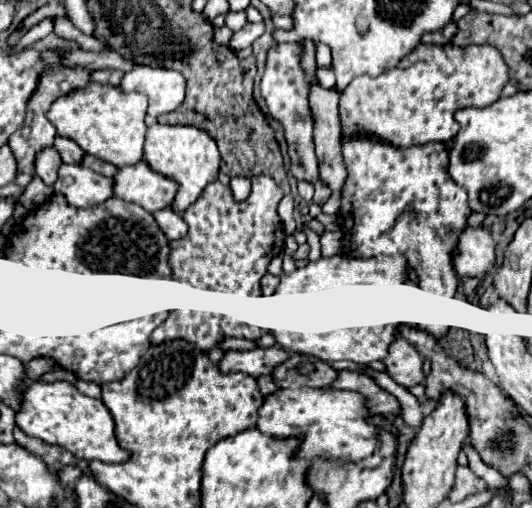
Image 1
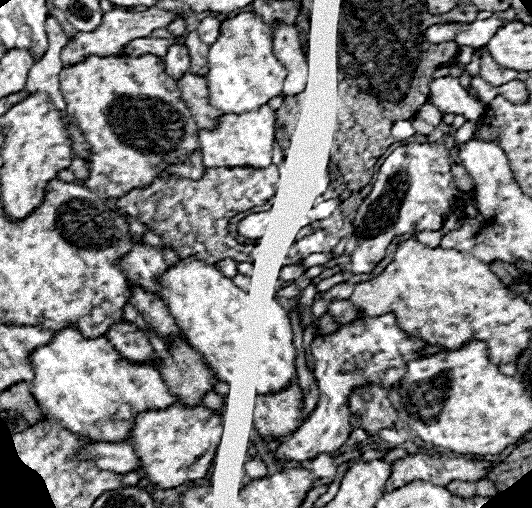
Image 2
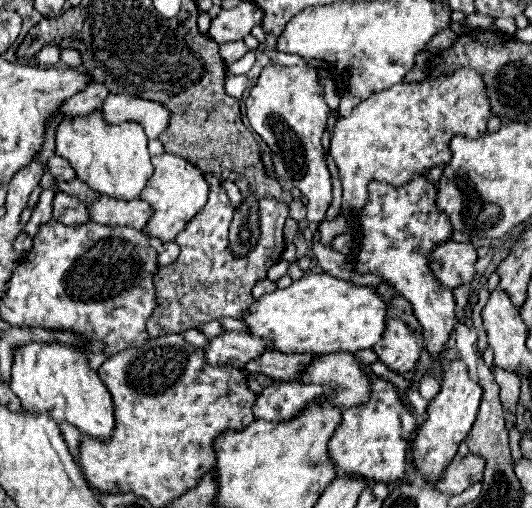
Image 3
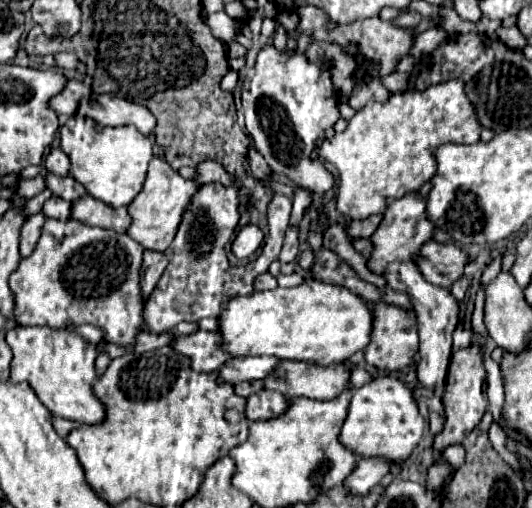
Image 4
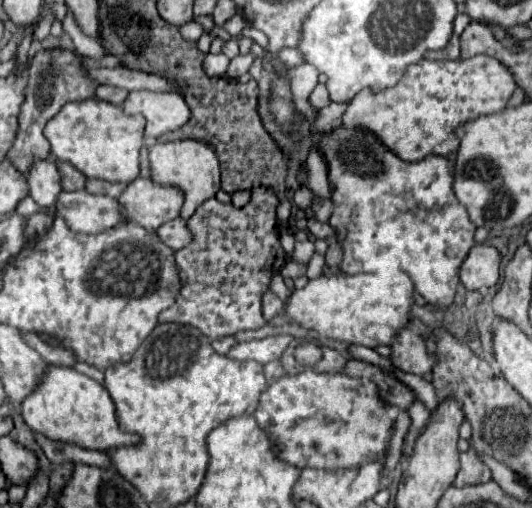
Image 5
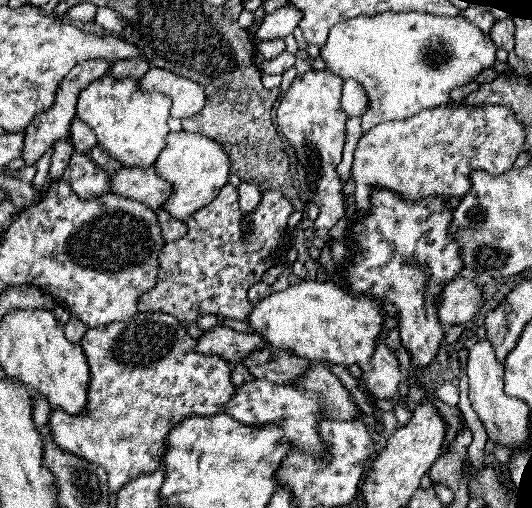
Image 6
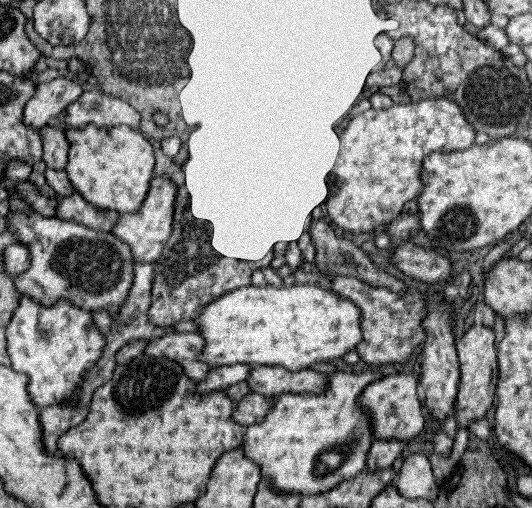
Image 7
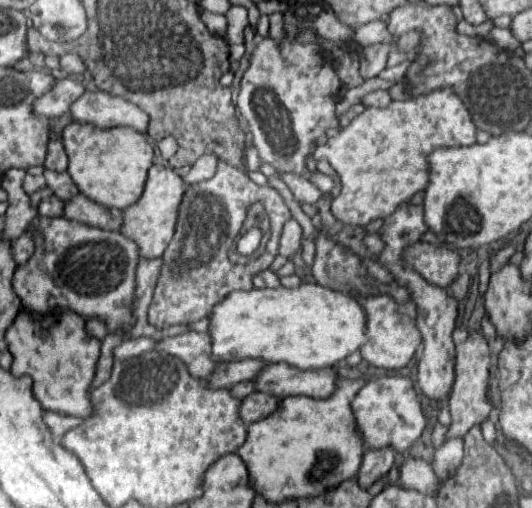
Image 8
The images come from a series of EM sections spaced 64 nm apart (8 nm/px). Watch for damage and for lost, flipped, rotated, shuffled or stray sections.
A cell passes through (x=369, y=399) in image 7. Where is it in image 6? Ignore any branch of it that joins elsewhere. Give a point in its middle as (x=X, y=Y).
(x=330, y=483)

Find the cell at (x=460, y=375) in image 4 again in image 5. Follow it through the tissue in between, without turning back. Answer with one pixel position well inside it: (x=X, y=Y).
(x=431, y=471)

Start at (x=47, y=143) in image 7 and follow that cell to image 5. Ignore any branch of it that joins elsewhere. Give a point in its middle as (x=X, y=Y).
(x=72, y=180)

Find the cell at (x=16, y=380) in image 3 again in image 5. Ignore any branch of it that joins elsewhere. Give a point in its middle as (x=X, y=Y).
(x=69, y=408)

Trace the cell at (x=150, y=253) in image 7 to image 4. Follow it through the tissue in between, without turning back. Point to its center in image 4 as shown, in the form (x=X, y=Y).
(x=157, y=212)

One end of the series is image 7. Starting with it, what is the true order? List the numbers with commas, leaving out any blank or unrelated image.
7, 8, 4, 2, 3, 6, 1, 5

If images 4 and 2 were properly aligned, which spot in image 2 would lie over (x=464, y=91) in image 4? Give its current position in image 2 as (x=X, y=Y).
(x=529, y=326)

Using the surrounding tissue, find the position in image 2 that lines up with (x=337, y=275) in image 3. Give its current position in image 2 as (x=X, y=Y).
(x=295, y=325)

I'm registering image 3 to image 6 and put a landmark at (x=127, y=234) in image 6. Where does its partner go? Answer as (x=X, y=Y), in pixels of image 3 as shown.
(x=126, y=260)

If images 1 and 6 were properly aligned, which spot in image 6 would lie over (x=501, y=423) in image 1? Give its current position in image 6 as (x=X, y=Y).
(x=469, y=452)

